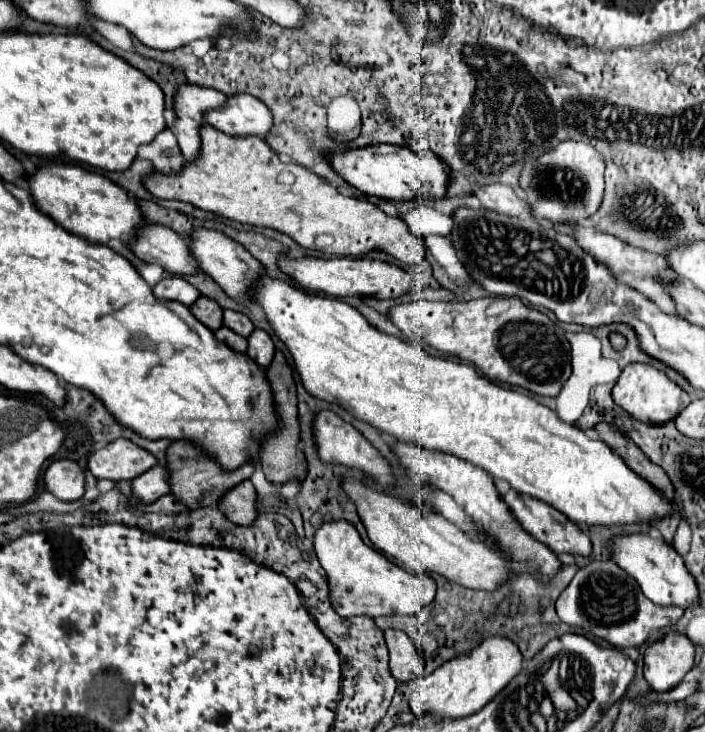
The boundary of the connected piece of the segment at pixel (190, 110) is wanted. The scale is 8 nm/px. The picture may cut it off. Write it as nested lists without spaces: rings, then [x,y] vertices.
[[[194,84],[180,86],[174,98],[176,120],[168,128],[178,138],[178,144],[186,162],[194,162],[200,154],[200,148],[202,148],[200,128],[206,124],[204,122],[206,112],[222,108],[226,100],[228,100],[226,94],[212,88],[200,88]]]

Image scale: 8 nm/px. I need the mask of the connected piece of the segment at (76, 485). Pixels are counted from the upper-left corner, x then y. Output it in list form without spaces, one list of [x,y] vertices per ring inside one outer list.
[[[72,460],[52,462],[44,476],[44,488],[58,500],[78,500],[84,494],[84,470]]]

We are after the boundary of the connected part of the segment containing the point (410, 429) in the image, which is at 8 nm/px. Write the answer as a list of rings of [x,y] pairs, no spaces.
[[[264,276],[256,284],[254,300],[262,306],[274,332],[294,356],[306,390],[316,398],[340,404],[354,418],[368,422],[394,440],[414,442],[426,450],[440,450],[442,454],[456,454],[456,458],[464,458],[490,476],[508,482],[512,490],[550,504],[584,528],[630,526],[642,520],[652,522],[656,514],[668,514],[668,502],[664,502],[648,482],[636,478],[636,474],[608,450],[608,444],[562,422],[554,410],[534,398],[496,386],[468,364],[434,358],[422,348],[378,332],[356,308],[338,298],[310,294],[288,282]]]

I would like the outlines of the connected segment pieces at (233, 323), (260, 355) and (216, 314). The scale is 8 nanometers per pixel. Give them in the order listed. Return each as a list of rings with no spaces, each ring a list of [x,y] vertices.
[[[224,310],[224,326],[228,326],[240,336],[248,336],[254,330],[254,324],[250,322],[250,318],[234,310]]]
[[[256,328],[248,336],[248,350],[246,350],[246,354],[252,360],[256,360],[262,368],[266,368],[272,362],[272,356],[274,356],[274,342],[272,342],[270,334]]]
[[[200,296],[192,306],[192,314],[210,330],[218,330],[222,326],[222,308],[218,306],[216,300],[210,300],[206,296]]]

